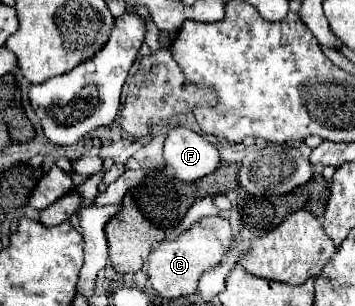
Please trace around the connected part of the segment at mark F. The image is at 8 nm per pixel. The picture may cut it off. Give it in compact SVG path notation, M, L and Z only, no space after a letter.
M175 127L165 141L165 161L175 171L175 177L191 183L213 173L221 155L217 147L187 127Z

